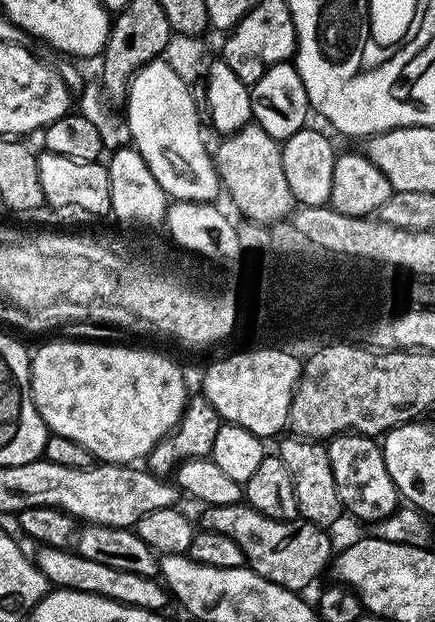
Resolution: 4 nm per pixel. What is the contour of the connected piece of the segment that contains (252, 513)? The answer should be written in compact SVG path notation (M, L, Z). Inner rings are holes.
M244 501L205 506L202 511L200 525L211 532L219 532L222 536L231 536L231 540L235 540L243 552L245 565L263 576L263 580L271 580L271 584L305 592L324 570L326 573L330 569L335 549L333 550L333 542L329 539L330 531L326 527L306 522L300 516L291 520L271 520L271 516L263 516L263 512Z

